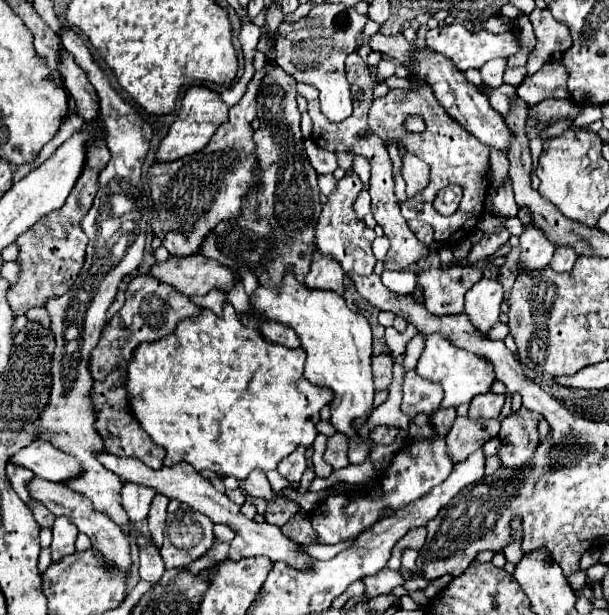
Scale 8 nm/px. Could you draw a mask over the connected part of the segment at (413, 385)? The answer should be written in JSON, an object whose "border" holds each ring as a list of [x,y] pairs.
{"border":[[[415,371],[405,373],[401,411],[409,419],[423,413],[429,417],[429,423],[431,423],[431,417],[441,407],[441,401],[443,401],[443,389],[437,383],[431,383],[419,377]]]}

